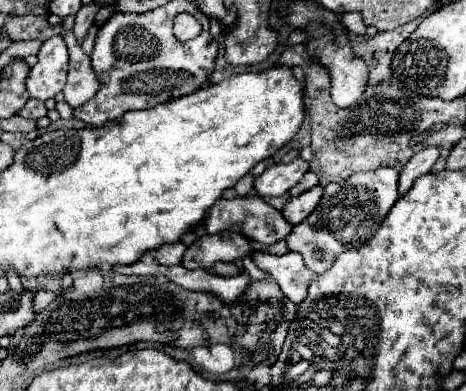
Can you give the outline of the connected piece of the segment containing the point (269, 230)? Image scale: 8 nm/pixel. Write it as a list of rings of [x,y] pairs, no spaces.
[[[236,197],[232,201],[228,199],[218,199],[214,203],[214,207],[210,209],[210,213],[206,215],[206,221],[204,221],[204,227],[210,235],[218,233],[218,231],[224,231],[228,227],[238,227],[248,239],[254,239],[262,245],[272,245],[284,237],[290,235],[292,231],[292,225],[282,217],[282,213],[278,209],[274,209],[272,205],[268,205],[262,197]]]

